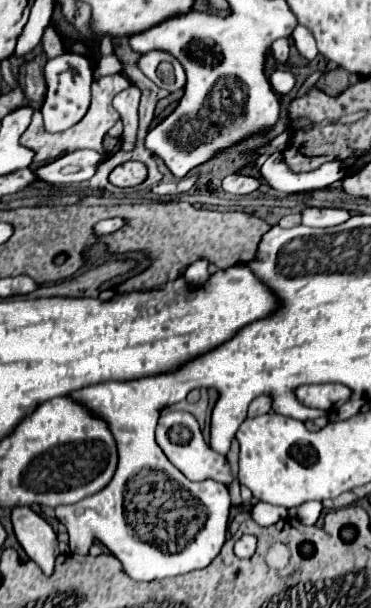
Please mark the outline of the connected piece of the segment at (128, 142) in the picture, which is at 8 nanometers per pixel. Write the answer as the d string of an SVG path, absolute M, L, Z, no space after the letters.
M134 84L113 99L112 106L114 110L118 110L120 120L124 122L124 150L134 148L134 138L138 128L138 100L140 100L140 90Z

